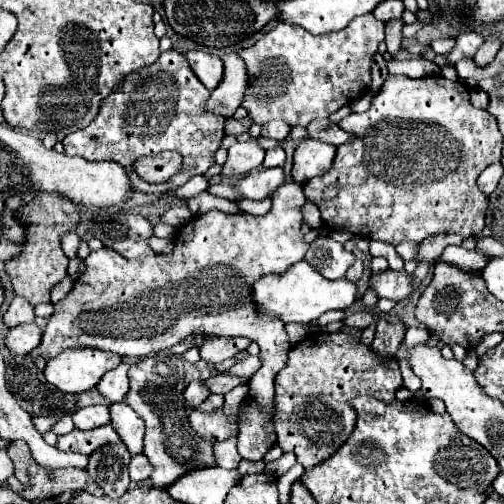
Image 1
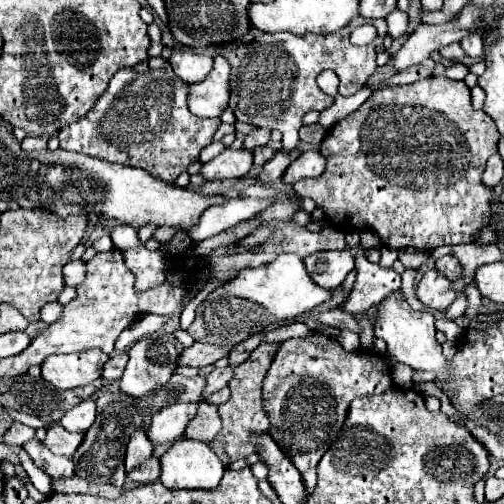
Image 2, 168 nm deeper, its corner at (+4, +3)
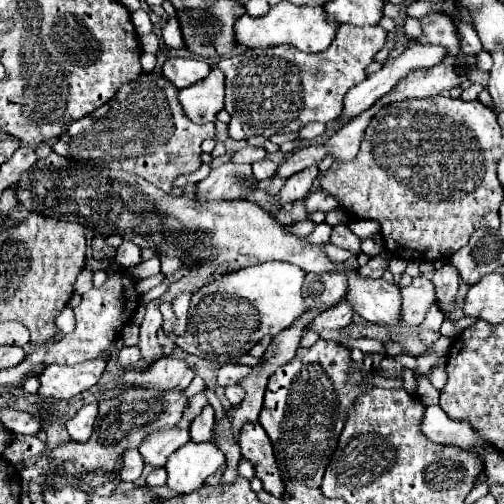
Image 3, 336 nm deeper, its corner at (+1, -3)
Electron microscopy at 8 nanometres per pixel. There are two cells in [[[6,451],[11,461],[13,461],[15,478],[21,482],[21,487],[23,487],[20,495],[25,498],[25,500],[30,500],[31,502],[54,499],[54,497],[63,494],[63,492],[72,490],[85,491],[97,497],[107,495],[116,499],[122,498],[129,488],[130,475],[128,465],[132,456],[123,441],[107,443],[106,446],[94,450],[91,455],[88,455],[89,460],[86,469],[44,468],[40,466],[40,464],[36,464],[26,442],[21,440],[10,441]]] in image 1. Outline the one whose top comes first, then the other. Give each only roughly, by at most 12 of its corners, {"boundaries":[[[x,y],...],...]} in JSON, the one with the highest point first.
{"boundaries":[[[10,441],[20,495],[41,502],[69,491],[102,497],[87,469],[36,464],[26,442]],[[123,441],[88,455],[87,474],[122,498],[132,458]]]}

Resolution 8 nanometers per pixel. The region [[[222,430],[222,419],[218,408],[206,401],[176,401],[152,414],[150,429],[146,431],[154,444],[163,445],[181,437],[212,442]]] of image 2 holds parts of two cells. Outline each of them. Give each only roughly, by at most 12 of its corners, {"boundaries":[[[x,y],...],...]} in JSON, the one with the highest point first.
{"boundaries":[[[200,400],[183,437],[215,441],[222,419],[218,408]],[[176,401],[152,414],[154,444],[184,436],[199,402]]]}

